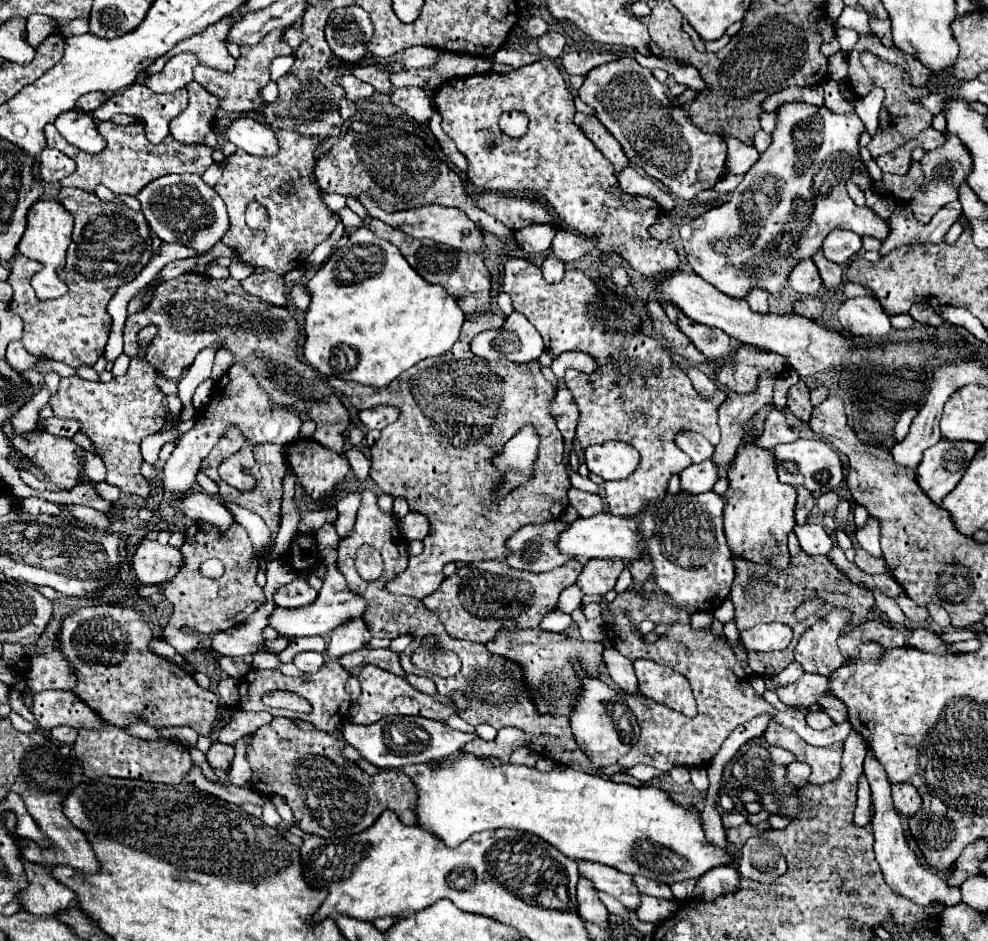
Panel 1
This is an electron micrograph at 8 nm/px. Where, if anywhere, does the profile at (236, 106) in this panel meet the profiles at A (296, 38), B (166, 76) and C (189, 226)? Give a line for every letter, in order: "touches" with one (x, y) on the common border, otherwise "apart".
A: touches (285, 41)
B: touches (193, 71)
C: apart

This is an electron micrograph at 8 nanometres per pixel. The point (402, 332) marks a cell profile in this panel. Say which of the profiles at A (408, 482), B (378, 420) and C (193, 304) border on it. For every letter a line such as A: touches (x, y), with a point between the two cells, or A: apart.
A: touches (403, 371)
B: apart
C: touches (313, 368)

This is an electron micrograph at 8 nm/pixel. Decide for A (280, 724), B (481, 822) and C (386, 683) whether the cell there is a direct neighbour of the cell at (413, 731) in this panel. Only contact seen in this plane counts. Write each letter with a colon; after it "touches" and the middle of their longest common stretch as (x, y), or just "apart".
A: touches (393, 768)
B: touches (414, 763)
C: touches (396, 714)

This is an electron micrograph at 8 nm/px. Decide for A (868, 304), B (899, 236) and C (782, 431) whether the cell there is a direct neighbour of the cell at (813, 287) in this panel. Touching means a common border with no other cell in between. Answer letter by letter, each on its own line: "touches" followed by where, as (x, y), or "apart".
A: apart
B: apart
C: apart

